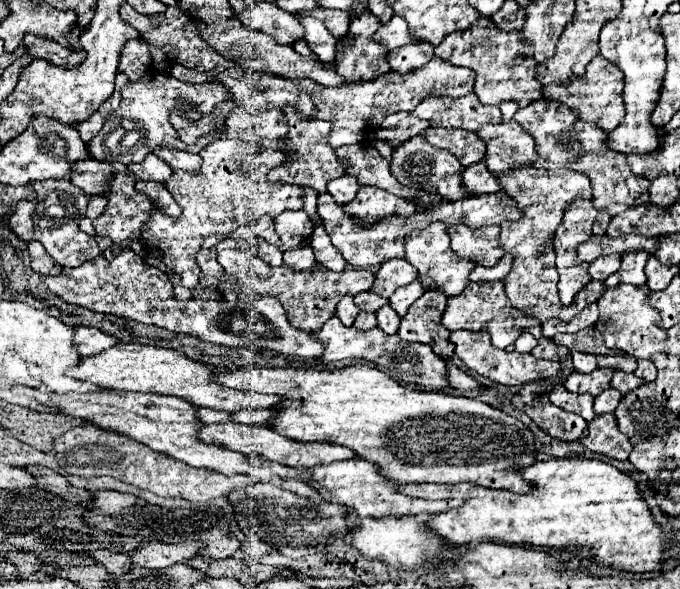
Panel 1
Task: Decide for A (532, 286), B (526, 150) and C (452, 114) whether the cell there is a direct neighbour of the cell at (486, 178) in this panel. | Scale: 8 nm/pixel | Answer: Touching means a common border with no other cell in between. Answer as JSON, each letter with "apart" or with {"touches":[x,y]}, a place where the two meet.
{"A":{"touches":[497,182]},"B":{"touches":[487,168]},"C":"apart"}

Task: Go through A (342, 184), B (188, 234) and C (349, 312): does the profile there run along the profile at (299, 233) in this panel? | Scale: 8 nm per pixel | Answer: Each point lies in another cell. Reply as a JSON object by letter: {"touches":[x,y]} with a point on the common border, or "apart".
{"A":"apart","B":{"touches":[288,210]},"C":"apart"}

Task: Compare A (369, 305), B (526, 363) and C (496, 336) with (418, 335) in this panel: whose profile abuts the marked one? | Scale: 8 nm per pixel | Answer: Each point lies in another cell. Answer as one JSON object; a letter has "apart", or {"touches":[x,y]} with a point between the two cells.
{"A":"apart","B":{"touches":[452,342]},"C":{"touches":[442,315]}}

